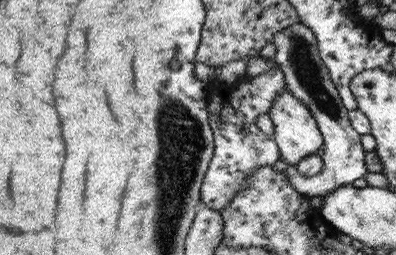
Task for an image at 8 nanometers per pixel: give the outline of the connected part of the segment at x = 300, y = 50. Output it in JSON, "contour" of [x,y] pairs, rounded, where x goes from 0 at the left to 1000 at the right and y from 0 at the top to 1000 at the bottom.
{"contour":[[[755,86],[730,98],[689,133],[684,169],[694,180],[689,239],[712,282],[715,333],[750,388],[775,420],[795,490],[813,537],[816,604],[813,651],[806,678],[773,698],[742,651],[725,651],[717,678],[735,733],[750,741],[768,769],[811,769],[846,749],[861,725],[886,722],[896,702],[922,690],[927,663],[919,639],[919,592],[912,580],[907,525],[886,498],[879,431],[866,420],[851,349],[831,310],[826,267],[811,239],[801,200],[798,153],[780,106]]]}

